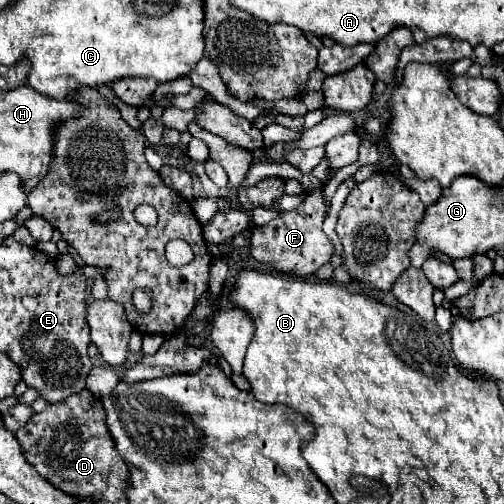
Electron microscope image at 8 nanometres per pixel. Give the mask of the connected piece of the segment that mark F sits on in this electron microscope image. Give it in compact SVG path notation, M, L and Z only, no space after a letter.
M310 192L300 208L292 212L282 212L268 224L252 228L252 236L250 236L252 258L290 276L310 276L320 266L328 264L334 254L334 248L330 238L322 232L322 222L328 208L322 196L324 196L322 192Z

